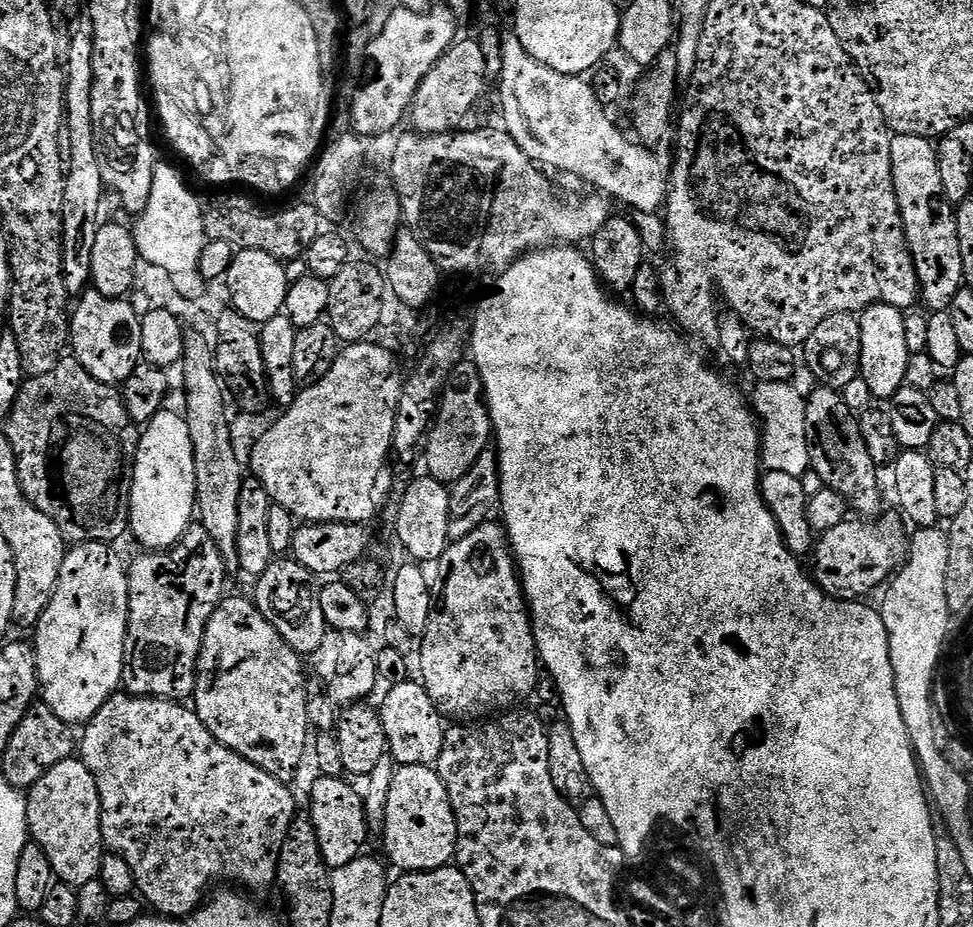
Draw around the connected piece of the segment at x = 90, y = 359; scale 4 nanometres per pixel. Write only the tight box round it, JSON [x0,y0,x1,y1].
[70,290,142,385]

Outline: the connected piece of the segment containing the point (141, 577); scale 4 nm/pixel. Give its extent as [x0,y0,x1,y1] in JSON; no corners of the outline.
[125,522,226,702]

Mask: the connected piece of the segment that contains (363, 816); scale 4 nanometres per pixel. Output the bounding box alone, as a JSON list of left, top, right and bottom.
[312,775,370,870]

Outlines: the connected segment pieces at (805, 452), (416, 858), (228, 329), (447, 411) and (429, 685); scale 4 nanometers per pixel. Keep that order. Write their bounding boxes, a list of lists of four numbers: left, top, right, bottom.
[[752,382,811,478],[382,764,456,872],[214,310,270,424],[422,372,491,486],[420,543,542,722]]

